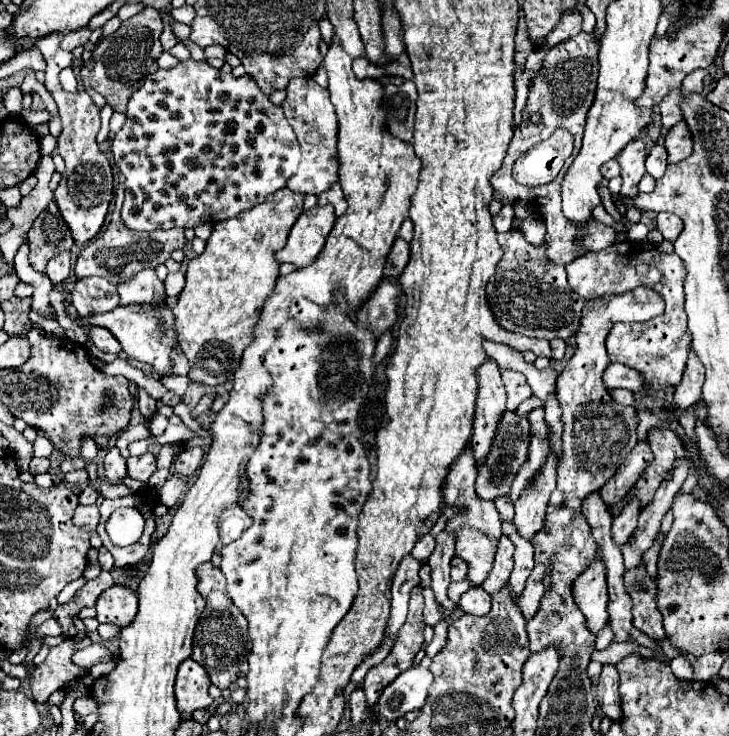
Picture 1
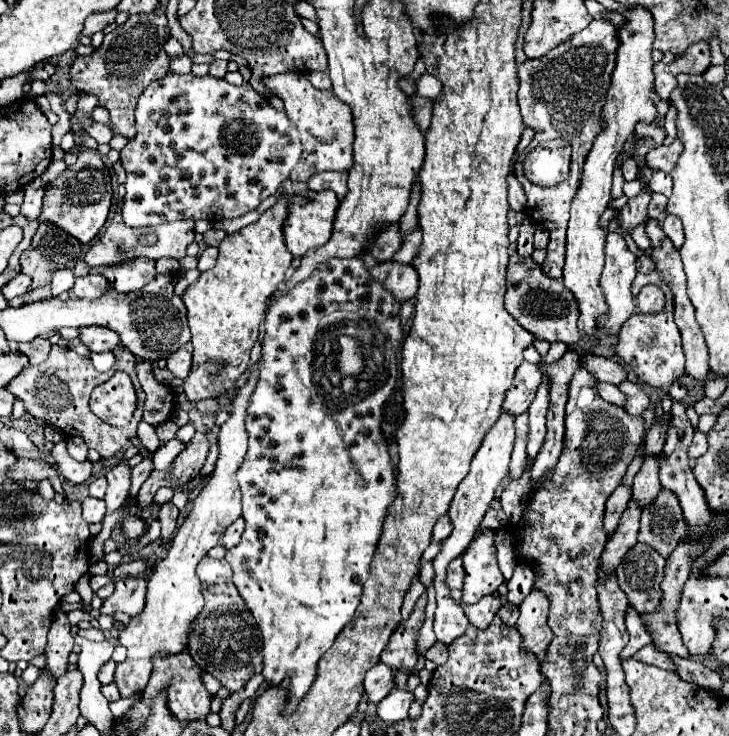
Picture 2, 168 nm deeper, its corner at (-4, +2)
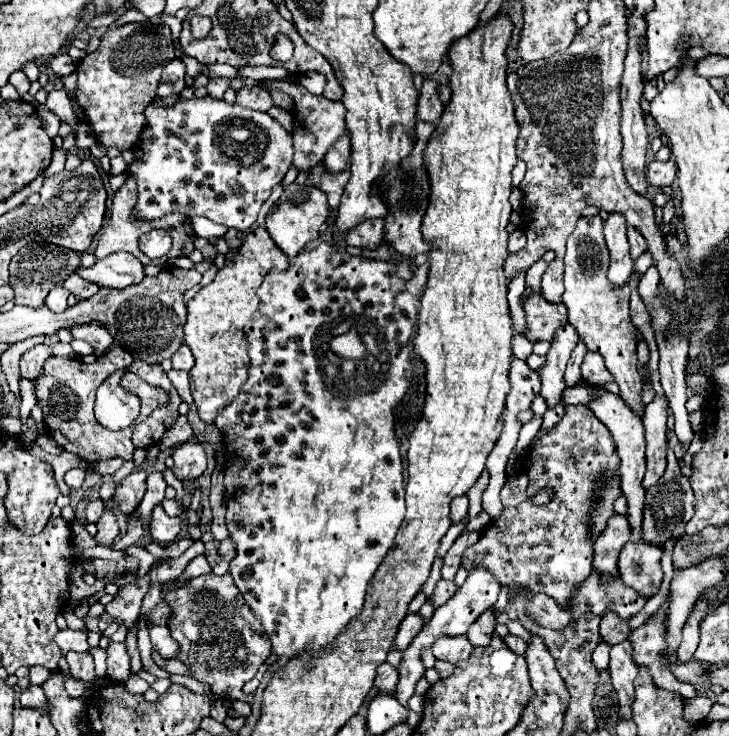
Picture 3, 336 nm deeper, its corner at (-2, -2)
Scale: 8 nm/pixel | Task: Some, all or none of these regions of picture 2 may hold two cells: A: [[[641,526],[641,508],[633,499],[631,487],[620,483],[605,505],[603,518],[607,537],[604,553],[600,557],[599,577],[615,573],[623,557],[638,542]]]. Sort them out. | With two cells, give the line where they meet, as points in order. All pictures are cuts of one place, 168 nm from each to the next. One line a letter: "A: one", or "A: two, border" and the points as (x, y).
A: two, border (631, 496), (621, 513), (614, 531), (607, 537)

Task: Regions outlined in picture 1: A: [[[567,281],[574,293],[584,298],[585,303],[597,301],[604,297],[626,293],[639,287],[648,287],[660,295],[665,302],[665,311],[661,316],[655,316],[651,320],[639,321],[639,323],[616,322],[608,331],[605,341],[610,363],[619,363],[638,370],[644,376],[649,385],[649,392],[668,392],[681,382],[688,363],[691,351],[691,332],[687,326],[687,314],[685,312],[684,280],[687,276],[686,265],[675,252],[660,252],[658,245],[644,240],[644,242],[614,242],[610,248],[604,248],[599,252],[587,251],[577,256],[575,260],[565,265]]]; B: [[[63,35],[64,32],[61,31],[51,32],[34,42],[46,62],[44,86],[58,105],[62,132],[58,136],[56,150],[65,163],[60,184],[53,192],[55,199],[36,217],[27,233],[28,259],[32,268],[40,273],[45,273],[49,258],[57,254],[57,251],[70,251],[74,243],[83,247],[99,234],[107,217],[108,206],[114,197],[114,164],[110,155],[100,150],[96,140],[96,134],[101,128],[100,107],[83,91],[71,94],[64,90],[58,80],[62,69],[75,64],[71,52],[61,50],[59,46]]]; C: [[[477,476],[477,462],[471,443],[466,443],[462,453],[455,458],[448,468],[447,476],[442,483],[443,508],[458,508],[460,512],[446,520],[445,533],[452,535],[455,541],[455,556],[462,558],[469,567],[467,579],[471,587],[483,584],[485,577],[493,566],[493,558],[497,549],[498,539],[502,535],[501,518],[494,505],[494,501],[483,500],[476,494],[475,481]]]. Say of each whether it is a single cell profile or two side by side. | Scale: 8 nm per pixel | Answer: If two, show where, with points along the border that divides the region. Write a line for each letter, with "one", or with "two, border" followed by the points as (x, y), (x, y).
A: one
B: two, border (55, 198), (57, 208), (75, 242)
C: one

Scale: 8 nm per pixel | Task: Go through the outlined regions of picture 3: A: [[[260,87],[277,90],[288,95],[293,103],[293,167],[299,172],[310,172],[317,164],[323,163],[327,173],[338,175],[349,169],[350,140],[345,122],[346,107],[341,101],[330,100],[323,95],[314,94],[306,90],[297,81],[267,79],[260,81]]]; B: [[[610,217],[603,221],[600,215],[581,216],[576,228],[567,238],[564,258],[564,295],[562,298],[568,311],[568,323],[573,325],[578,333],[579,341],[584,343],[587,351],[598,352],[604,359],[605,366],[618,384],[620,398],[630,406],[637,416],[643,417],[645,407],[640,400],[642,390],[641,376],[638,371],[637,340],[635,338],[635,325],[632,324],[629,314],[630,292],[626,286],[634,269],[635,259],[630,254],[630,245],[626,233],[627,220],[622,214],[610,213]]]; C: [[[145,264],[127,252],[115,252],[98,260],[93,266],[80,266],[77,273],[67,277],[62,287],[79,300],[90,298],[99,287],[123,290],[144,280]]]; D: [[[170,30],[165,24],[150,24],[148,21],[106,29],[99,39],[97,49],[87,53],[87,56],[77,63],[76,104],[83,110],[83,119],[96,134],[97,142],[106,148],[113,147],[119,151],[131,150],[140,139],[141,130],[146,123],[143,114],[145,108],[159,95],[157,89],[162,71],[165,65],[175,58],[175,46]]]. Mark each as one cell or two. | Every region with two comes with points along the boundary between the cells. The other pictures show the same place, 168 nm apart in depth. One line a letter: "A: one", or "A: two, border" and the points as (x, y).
A: two, border (346, 133), (323, 156), (323, 162)
B: two, border (604, 221), (602, 224), (602, 235), (608, 250), (606, 278), (614, 286), (625, 286)
C: two, border (77, 273), (84, 279), (93, 281), (98, 287)
D: one

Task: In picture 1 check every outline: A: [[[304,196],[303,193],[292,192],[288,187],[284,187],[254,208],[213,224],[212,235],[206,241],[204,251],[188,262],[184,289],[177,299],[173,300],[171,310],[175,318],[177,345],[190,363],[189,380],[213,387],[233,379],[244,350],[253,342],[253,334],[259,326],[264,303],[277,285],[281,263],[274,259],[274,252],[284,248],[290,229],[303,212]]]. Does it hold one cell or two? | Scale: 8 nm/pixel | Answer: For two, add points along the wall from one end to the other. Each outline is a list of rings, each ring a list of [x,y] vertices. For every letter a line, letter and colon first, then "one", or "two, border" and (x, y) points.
A: one

